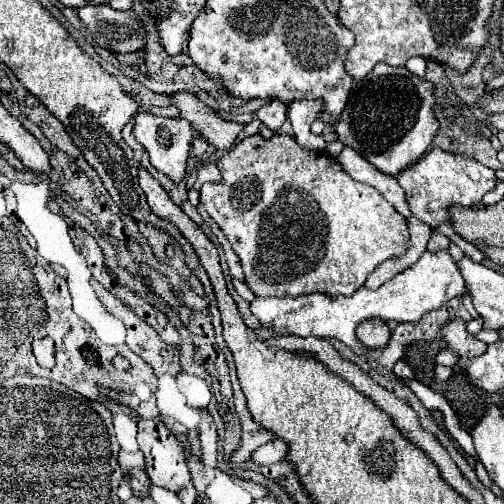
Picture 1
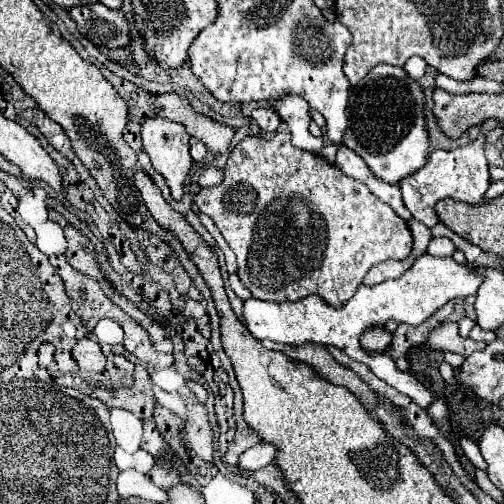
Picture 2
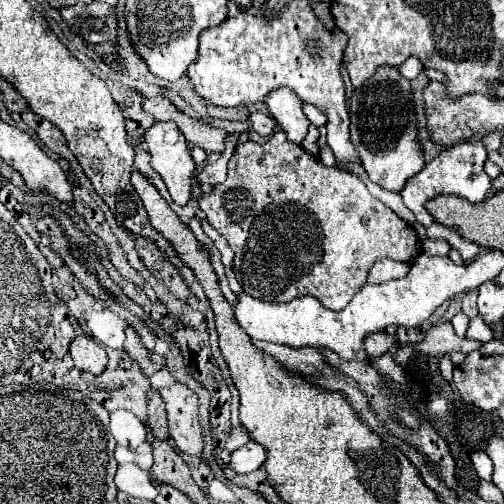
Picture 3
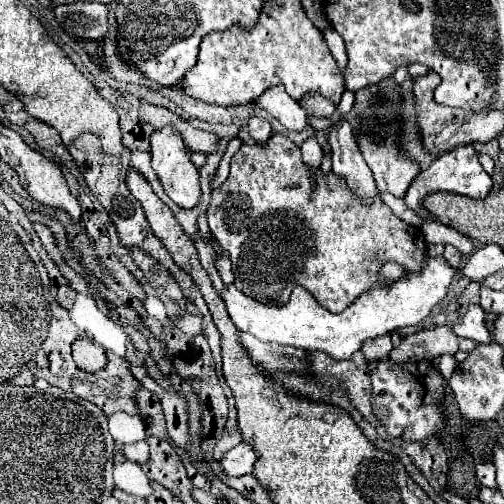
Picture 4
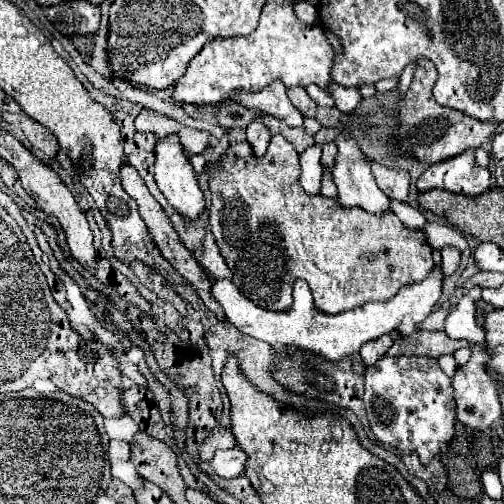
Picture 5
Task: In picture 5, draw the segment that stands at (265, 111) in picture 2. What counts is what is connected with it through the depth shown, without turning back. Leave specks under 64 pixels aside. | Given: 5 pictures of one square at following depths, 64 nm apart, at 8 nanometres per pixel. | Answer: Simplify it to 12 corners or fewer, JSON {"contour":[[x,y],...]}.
{"contour":[[254,120],[246,128],[246,140],[256,156],[264,156],[270,130]]}

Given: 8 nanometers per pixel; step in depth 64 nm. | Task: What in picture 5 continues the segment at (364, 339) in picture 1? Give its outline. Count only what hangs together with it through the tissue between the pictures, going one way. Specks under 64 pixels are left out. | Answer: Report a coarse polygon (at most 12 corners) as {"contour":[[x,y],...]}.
{"contour":[[380,336],[380,340],[364,344],[360,348],[362,362],[372,366],[386,356],[392,338]]}

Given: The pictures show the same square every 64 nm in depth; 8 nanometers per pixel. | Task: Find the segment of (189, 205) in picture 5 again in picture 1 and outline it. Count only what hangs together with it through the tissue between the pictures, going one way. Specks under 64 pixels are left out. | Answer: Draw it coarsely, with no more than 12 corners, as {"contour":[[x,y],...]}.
{"contour":[[134,116],[150,162],[180,182],[194,128],[184,118]]}

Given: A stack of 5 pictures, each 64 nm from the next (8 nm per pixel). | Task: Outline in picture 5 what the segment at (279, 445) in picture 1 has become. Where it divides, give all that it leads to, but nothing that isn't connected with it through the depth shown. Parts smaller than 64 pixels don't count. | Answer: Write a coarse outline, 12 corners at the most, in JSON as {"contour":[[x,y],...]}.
{"contour":[[242,448],[218,450],[210,460],[222,478],[236,478],[246,470]]}

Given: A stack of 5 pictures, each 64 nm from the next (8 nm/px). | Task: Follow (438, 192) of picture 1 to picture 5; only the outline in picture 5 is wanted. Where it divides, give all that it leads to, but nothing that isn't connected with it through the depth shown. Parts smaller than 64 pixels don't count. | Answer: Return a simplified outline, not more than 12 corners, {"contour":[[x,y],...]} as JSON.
{"contour":[[474,150],[432,164],[416,182],[418,192],[442,188],[480,196],[490,172]]}

